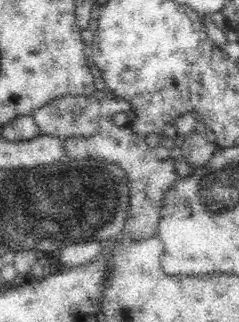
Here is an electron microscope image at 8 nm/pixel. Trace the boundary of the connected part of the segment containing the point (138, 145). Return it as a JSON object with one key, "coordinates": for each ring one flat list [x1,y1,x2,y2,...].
{"coordinates":[[100,118,97,131,89,137,69,137,65,139,68,159,103,159,107,163,119,165,125,171,130,197,129,217,121,234,133,234,135,240,147,239,155,235,157,222,162,210,162,197,179,179,195,173,195,168,176,153,168,159,158,159,154,148,145,142,145,137,135,134,129,125,117,126,112,118]]}

